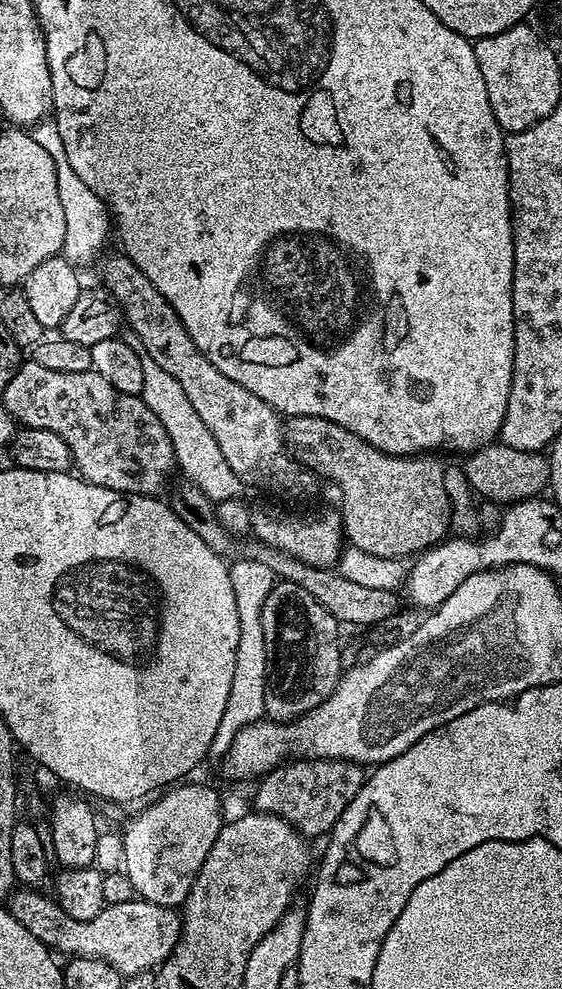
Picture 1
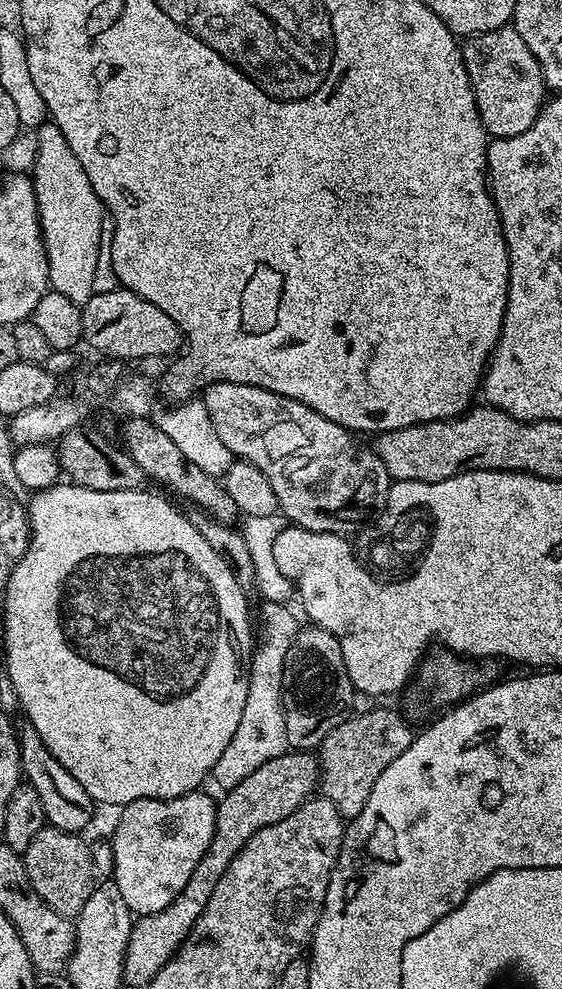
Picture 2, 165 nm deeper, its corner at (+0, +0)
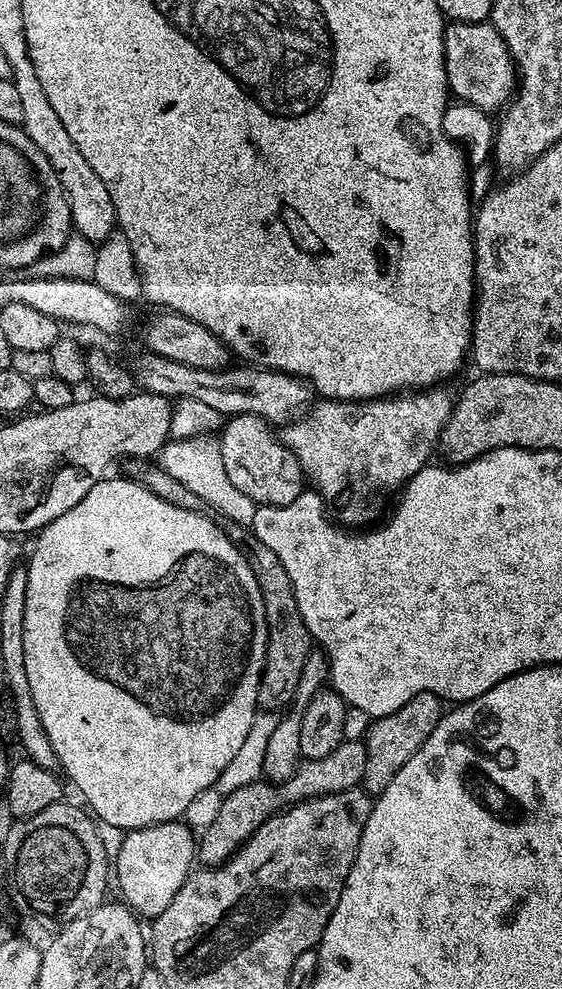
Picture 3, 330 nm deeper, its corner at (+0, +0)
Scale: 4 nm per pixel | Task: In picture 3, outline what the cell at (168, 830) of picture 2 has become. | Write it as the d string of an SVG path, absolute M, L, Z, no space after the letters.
M183 821L155 824L131 829L114 858L114 874L124 897L123 901L139 917L153 920L170 906L181 886L191 875L198 852L196 836Z

